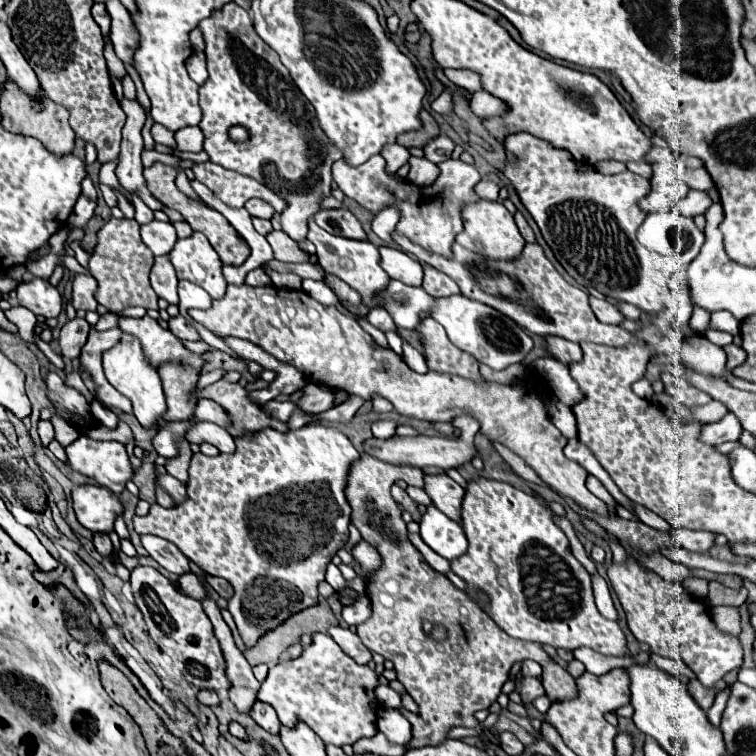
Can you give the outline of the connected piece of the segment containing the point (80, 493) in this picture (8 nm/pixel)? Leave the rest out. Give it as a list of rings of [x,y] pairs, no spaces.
[[[94,484],[76,486],[72,490],[72,504],[78,522],[94,534],[110,534],[114,530],[114,520],[124,512],[124,506],[116,494]]]

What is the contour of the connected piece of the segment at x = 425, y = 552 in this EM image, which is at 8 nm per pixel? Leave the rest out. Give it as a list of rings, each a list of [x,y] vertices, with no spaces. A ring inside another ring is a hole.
[[[410,534],[410,540],[412,540],[412,544],[420,550],[420,554],[424,556],[424,560],[436,570],[436,572],[440,572],[440,574],[446,574],[448,570],[450,570],[450,562],[446,560],[446,558],[442,558],[442,556],[438,556],[432,548],[428,548],[424,542],[422,542],[422,538],[420,538],[420,534]]]

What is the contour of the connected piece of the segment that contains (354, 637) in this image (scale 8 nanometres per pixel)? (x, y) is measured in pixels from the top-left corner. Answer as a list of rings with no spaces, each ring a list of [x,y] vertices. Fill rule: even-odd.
[[[332,626],[328,630],[328,634],[336,640],[336,644],[350,656],[354,658],[358,664],[368,664],[372,660],[370,656],[370,650],[362,644],[362,640],[358,638],[358,634],[346,630],[346,628],[340,628],[340,626]]]

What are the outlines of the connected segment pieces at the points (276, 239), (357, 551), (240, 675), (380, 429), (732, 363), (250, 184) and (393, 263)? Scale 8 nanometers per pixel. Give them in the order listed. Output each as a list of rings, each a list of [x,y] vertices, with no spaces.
[[[282,230],[270,232],[268,242],[274,250],[274,258],[280,262],[308,262],[308,254],[304,254],[298,248],[298,242],[294,242],[290,236],[286,236]]]
[[[360,542],[354,550],[352,556],[356,562],[362,564],[364,570],[364,580],[368,580],[372,576],[372,570],[376,570],[376,566],[380,566],[380,554],[376,552],[376,548],[368,546],[368,542]]]
[[[206,588],[206,598],[202,600],[202,606],[204,606],[204,612],[208,614],[210,622],[214,624],[216,638],[220,640],[220,646],[222,646],[222,652],[224,652],[224,658],[226,658],[226,666],[228,666],[226,674],[228,674],[228,678],[232,682],[232,686],[228,690],[230,700],[236,704],[236,708],[240,712],[248,714],[252,704],[256,702],[256,690],[260,688],[260,682],[254,678],[252,666],[248,664],[244,654],[236,648],[232,632],[230,632],[228,624],[224,622],[222,614],[220,614],[220,608],[214,602],[214,598],[210,596],[208,588]]]
[[[378,420],[378,422],[372,424],[372,432],[374,432],[376,438],[388,440],[388,438],[392,438],[392,436],[396,434],[396,428],[398,428],[398,426],[400,426],[400,424],[394,422],[394,420]]]
[[[736,344],[724,346],[724,352],[726,352],[726,356],[728,356],[728,362],[726,362],[726,368],[728,368],[728,370],[734,370],[736,366],[740,366],[740,364],[746,360],[746,352],[744,352],[740,346],[736,346]]]
[[[212,162],[194,164],[192,172],[198,182],[208,186],[224,204],[232,208],[242,208],[244,202],[250,198],[265,200],[278,213],[281,213],[287,206],[287,202],[279,194],[268,190],[268,186],[264,186],[262,182],[248,178],[240,172],[220,168],[218,164],[212,164]]]
[[[382,246],[380,256],[382,256],[382,268],[390,278],[396,278],[408,286],[422,286],[422,276],[424,276],[422,266],[404,250]]]

